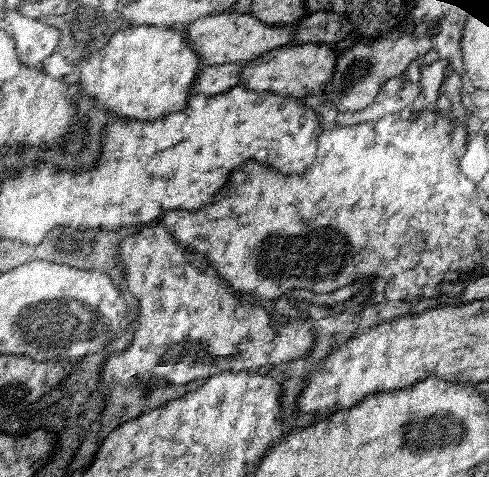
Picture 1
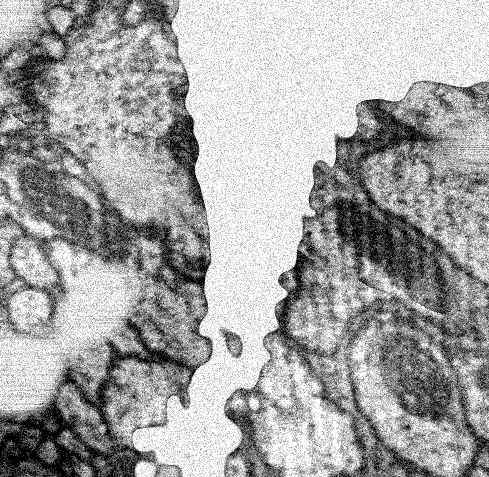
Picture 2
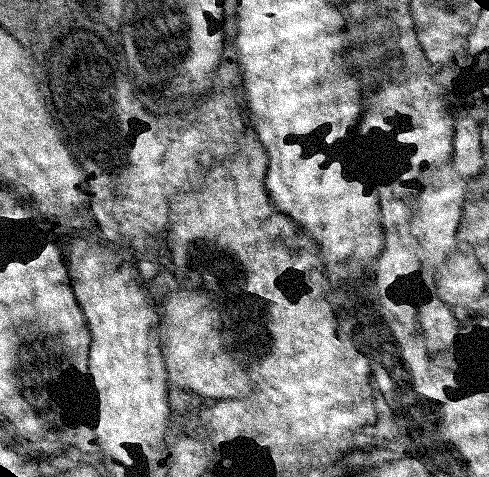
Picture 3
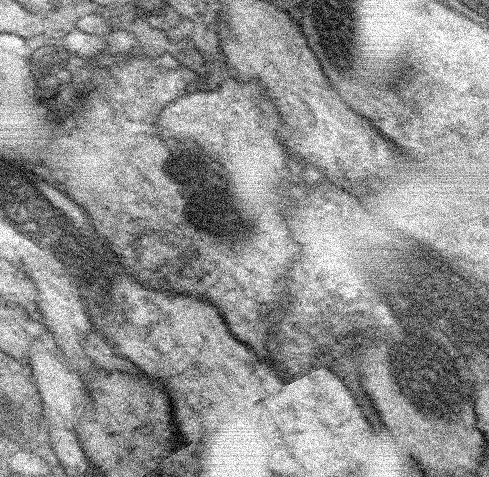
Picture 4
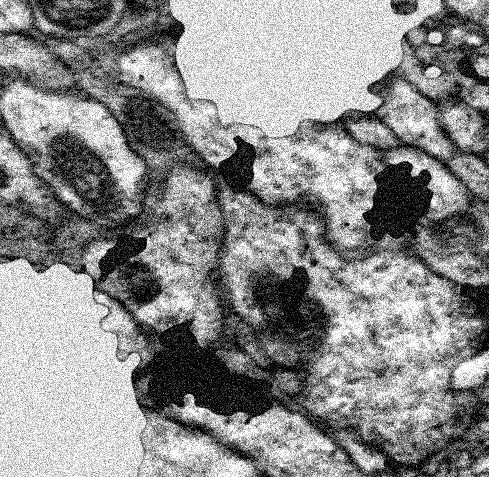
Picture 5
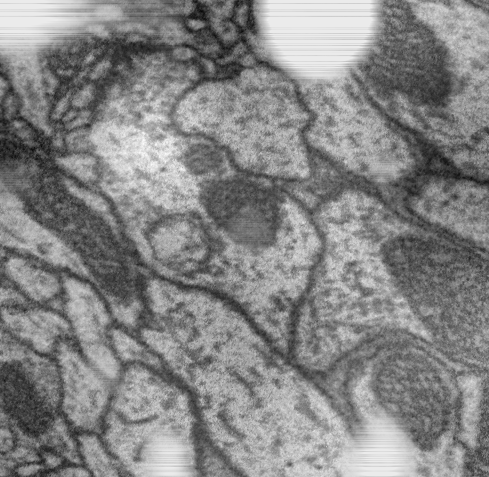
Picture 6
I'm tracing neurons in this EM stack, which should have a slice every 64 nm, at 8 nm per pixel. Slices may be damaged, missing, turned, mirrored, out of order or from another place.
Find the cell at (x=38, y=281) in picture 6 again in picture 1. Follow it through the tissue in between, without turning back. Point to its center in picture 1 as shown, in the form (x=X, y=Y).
(x=324, y=27)

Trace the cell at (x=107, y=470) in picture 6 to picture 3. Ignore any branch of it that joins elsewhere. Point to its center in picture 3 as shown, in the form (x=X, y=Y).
(x=467, y=155)

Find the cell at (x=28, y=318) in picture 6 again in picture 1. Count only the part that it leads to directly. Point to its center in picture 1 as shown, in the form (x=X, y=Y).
(x=278, y=5)

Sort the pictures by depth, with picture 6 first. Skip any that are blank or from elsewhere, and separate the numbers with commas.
6, 4, 3, 2, 1, 5

